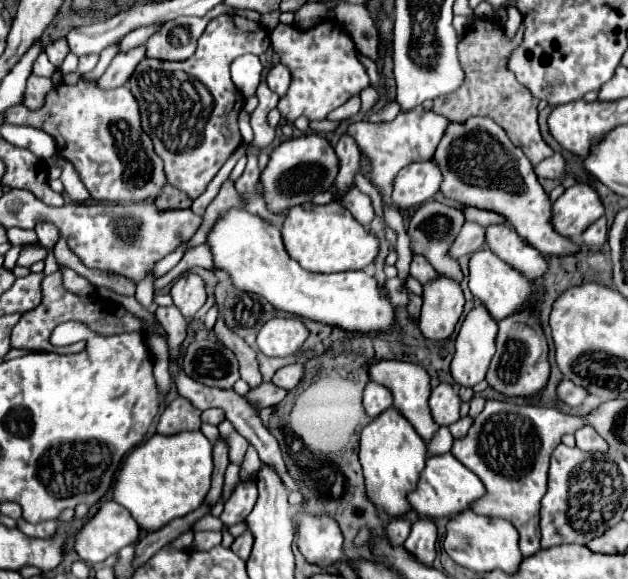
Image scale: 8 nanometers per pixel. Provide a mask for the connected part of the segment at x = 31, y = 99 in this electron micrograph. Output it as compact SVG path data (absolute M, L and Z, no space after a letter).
M29 76L27 78L27 88L23 94L23 104L27 108L39 108L39 104L43 104L43 94L47 94L53 88L53 82L49 78L41 78L41 76Z

